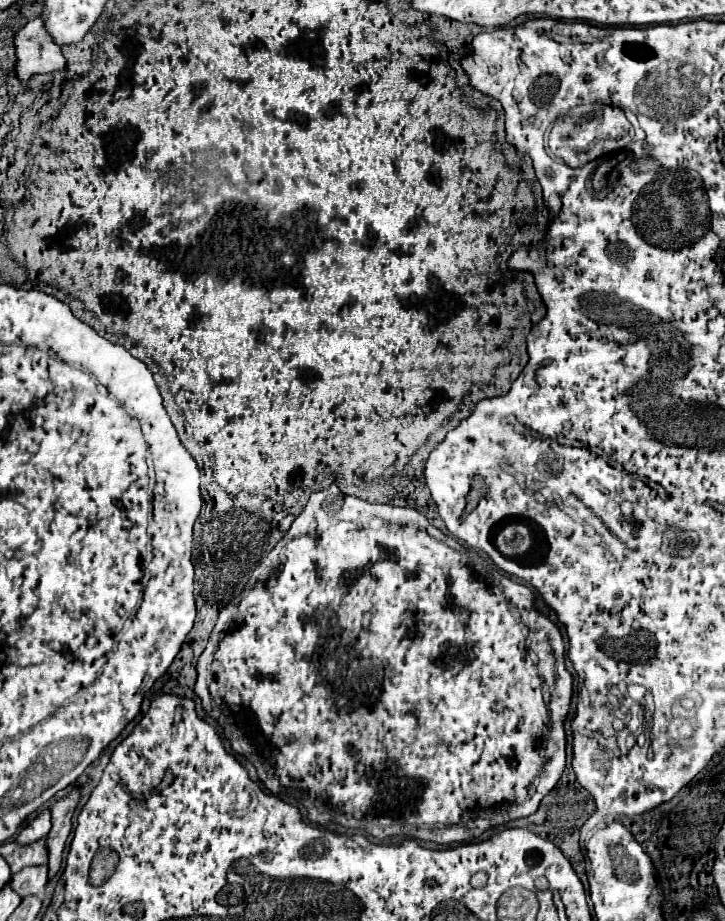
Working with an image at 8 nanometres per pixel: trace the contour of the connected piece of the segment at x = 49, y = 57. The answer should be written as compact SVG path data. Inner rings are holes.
M42 19L26 23L14 37L16 45L16 77L28 85L32 75L52 73L66 67L60 47L46 35Z

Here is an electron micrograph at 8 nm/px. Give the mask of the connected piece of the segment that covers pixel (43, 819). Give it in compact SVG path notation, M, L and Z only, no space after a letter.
M42 811L34 821L30 821L26 825L26 829L22 829L16 837L16 843L18 845L30 845L30 843L36 843L38 839L46 837L48 831L50 831L52 823L50 823L50 811Z

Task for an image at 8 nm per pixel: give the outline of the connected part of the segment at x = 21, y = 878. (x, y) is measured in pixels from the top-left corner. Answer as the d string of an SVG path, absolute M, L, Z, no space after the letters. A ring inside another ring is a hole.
M26 867L12 877L14 891L24 899L28 895L40 895L48 881L48 867Z

